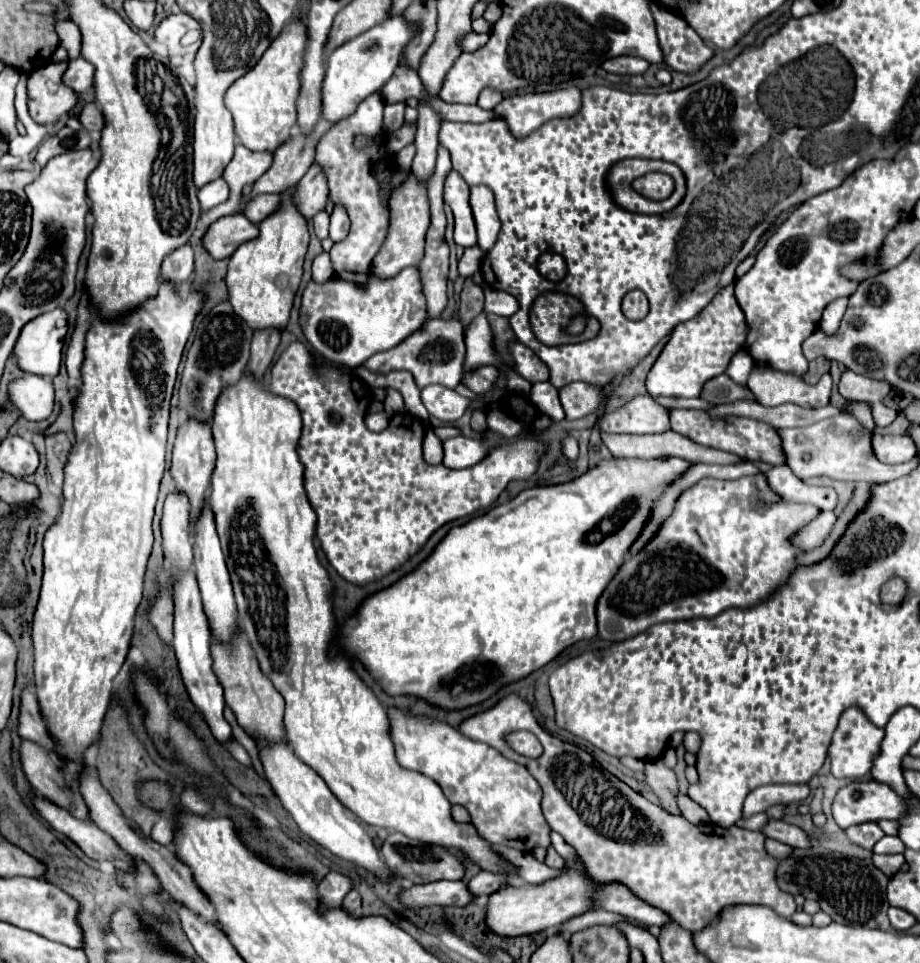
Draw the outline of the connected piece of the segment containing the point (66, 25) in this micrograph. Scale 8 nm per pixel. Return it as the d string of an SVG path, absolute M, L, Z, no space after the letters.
M56 22L56 32L60 36L60 46L68 50L68 58L74 60L80 56L80 28L74 22Z

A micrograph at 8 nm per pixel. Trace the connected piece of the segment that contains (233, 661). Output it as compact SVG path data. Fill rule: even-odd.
M242 636L242 638L236 638L228 646L220 646L220 642L216 642L212 638L212 658L214 658L214 672L218 674L218 678L224 686L226 704L236 714L238 724L250 736L254 736L258 732L258 734L264 734L272 742L282 740L284 738L284 726L282 726L284 698L272 686L272 682L262 674L258 662L254 658L254 650L252 650L250 642Z

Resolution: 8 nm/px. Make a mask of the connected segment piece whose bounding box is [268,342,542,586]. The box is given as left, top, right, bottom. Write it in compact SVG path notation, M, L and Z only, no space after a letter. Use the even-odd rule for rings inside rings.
M294 342L272 366L272 380L268 390L276 396L284 396L292 400L302 416L302 434L298 440L298 458L304 466L304 490L306 496L318 514L316 536L320 546L332 564L332 568L348 582L356 586L366 586L382 576L394 572L404 562L408 562L420 548L428 542L428 538L446 522L456 518L470 516L478 510L490 508L502 490L514 478L530 478L536 472L536 460L542 450L538 440L518 440L510 446L496 448L472 468L466 470L448 470L446 466L430 466L422 458L422 442L424 442L424 426L416 420L416 430L408 426L406 414L396 414L390 420L390 426L376 434L364 426L364 412L368 408L368 400L360 398L360 394L370 394L364 384L356 376L338 374L332 368L316 366L312 354L302 342ZM338 412L342 416L340 424L332 424L328 414Z

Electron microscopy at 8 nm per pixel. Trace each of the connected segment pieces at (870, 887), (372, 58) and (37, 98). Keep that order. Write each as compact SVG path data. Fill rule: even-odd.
M812 844L804 850L792 850L792 854L778 864L776 880L780 884L780 890L790 892L792 896L802 894L804 898L818 900L820 908L838 924L890 930L886 914L890 908L886 900L888 878L872 862L848 858L820 844Z
M392 16L386 22L338 46L328 56L326 76L322 82L322 118L332 124L344 118L350 118L356 112L358 104L366 98L366 94L380 92L382 86L392 78L402 58L402 52L412 36L414 36L412 26L402 16ZM332 70L334 70L334 76L332 76ZM332 82L336 86L334 96L332 96Z
M50 62L34 70L27 79L28 112L34 122L54 124L74 108L78 96L64 86L64 68L68 68L68 62Z

